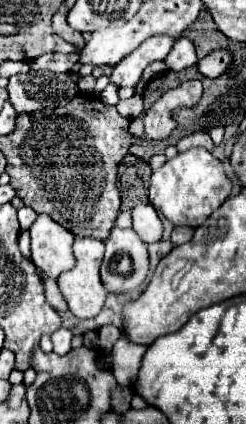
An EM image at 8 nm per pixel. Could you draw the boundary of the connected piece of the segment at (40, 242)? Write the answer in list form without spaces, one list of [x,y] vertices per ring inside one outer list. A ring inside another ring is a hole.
[[[42,213],[30,227],[32,261],[48,277],[58,277],[68,267],[74,267],[72,233],[56,223],[50,215]]]

